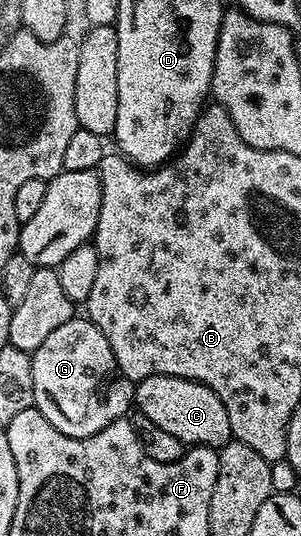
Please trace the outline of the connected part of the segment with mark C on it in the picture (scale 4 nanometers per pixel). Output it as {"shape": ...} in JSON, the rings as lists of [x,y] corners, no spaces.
{"shape":[[[158,373],[138,382],[133,389],[133,405],[161,431],[169,431],[187,447],[210,447],[216,451],[232,440],[229,415],[211,389],[206,389],[198,381],[186,381],[184,377],[167,377]]]}

